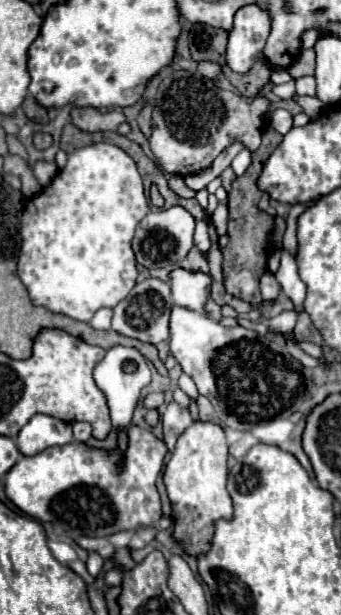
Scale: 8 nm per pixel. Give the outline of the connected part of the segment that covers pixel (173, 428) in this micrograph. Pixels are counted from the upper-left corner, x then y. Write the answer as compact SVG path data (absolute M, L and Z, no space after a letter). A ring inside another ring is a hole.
M176 401L166 403L164 415L162 415L162 423L164 423L164 443L168 445L168 449L172 451L176 445L176 439L180 437L180 433L184 429L188 429L192 425L192 417L188 413L188 409L180 407Z

